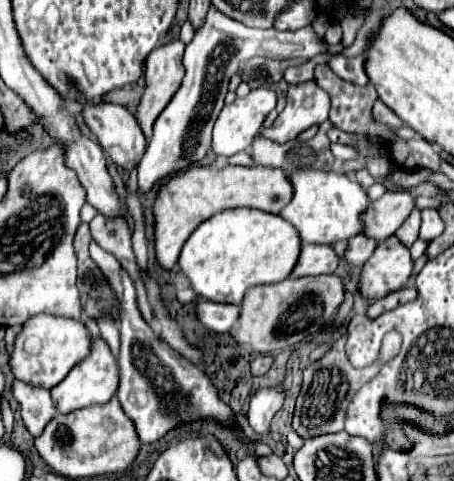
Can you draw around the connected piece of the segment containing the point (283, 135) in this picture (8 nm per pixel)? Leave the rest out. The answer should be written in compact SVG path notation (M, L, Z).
M315 81L289 85L285 109L279 113L273 127L263 129L261 135L275 143L287 143L311 125L321 125L327 121L329 109L329 93L323 91Z

